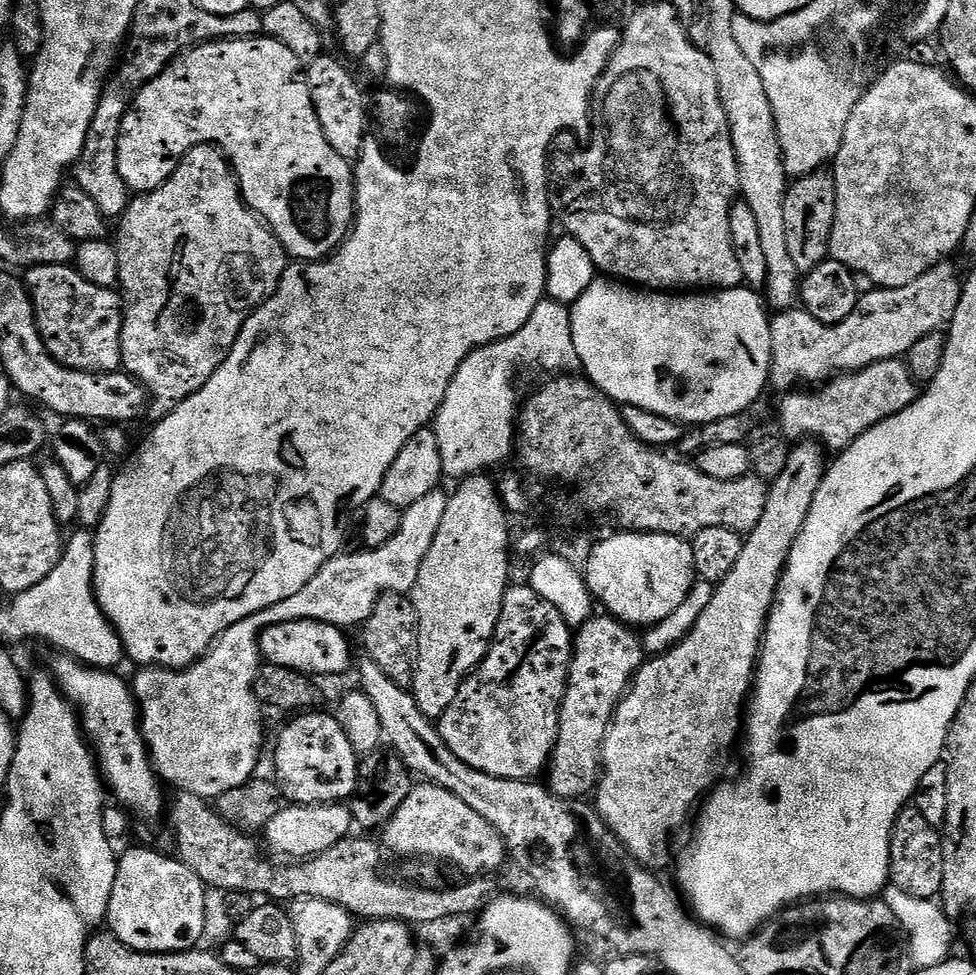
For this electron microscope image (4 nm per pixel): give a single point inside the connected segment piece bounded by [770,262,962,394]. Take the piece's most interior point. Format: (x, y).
(885, 323)

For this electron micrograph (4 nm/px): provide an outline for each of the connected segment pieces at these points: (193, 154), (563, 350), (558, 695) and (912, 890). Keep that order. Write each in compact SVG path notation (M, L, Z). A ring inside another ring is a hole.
M199 144L198 146L194 146L180 160L179 166L174 170L174 174L170 174L167 182L159 184L152 192L133 195L129 199L128 208L124 212L124 215L119 217L118 224L120 224L120 229L117 230L116 236L114 232L114 243L116 253L118 254L118 270L120 271L118 288L122 293L122 307L124 310L124 325L122 326L122 334L120 335L120 363L123 371L137 380L140 387L150 397L150 412L153 412L156 418L163 418L177 404L181 404L186 398L190 398L196 392L200 392L202 386L206 386L206 382L218 370L218 366L222 366L222 362L230 354L230 350L234 346L234 342L238 338L238 334L249 316L261 304L266 303L278 290L278 286L282 282L282 274L290 263L290 257L285 252L282 242L278 242L278 238L274 235L272 229L240 197L240 183L237 182L235 174L232 173L232 166L229 164L227 156L214 144ZM190 232L194 232L194 234L228 234L228 236L232 236L232 258L228 258L232 264L228 264L224 260L204 262L202 264L204 268L200 268L198 274L192 274L194 278L188 278L188 234ZM184 300L188 302L188 308L182 308Z
M549 298L540 301L534 314L530 314L526 326L522 326L518 334L474 349L466 358L466 362L458 366L458 374L454 374L450 382L450 390L446 390L446 398L442 398L442 406L436 412L434 431L438 438L438 450L442 454L444 476L452 479L452 482L459 482L466 476L487 473L492 470L488 468L502 463L511 452L513 455L514 441L518 436L516 371L519 368L533 368L536 372L548 372L544 374L568 374L579 365L579 362L578 354L574 350L572 313L569 305L560 304Z
M530 586L509 587L502 602L492 645L472 675L458 690L458 698L441 714L438 727L442 742L482 774L503 780L532 780L547 769L558 738L560 707L568 689L568 671L572 665L574 632L560 612Z
M905 806L900 810L900 817L892 826L890 842L890 870L888 871L891 887L897 888L904 896L913 896L916 900L932 902L939 897L944 881L944 841L941 833L914 806Z

